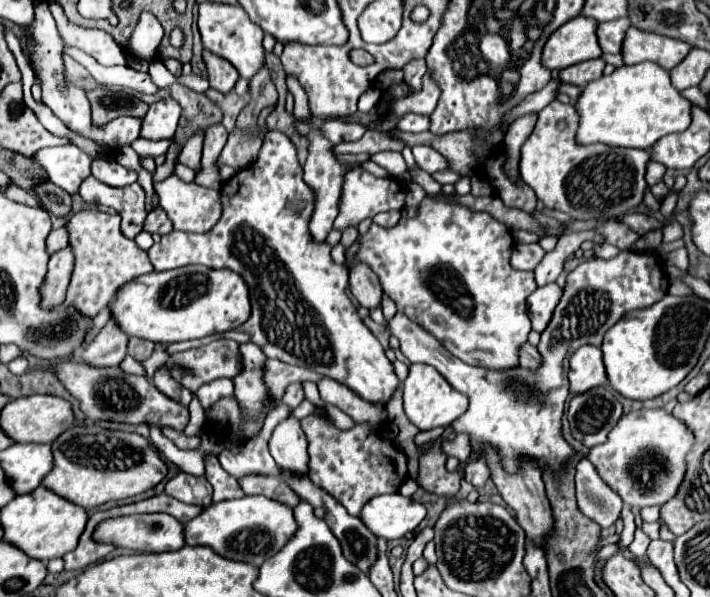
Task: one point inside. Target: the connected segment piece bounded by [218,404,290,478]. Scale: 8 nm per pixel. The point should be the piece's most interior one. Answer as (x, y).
(253, 458)

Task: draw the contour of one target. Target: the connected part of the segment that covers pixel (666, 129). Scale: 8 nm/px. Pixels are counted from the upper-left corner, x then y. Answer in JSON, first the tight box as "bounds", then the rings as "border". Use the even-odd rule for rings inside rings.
{"bounds":[576,62,692,150],"border":[[[652,62],[622,66],[610,76],[590,82],[582,90],[576,110],[580,112],[580,128],[576,132],[580,144],[602,142],[640,150],[650,150],[666,134],[684,132],[692,120],[692,104],[672,86],[670,74]]]}

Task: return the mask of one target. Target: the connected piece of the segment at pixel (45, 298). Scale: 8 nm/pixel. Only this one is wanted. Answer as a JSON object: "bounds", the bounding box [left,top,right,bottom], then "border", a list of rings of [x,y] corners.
{"bounds":[40,248,74,310],"border":[[[64,248],[50,258],[48,274],[40,286],[40,306],[44,306],[44,310],[52,310],[64,302],[72,266],[74,266],[74,256],[70,248]]]}

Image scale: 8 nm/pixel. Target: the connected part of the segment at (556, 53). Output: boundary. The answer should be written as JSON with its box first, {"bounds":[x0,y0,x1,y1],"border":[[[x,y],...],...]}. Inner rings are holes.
{"bounds":[542,16,602,70],"border":[[[576,16],[560,26],[560,30],[556,30],[556,34],[552,34],[544,46],[542,64],[550,70],[562,70],[586,60],[578,56],[602,56],[596,26],[598,24],[594,18],[584,16]]]}

